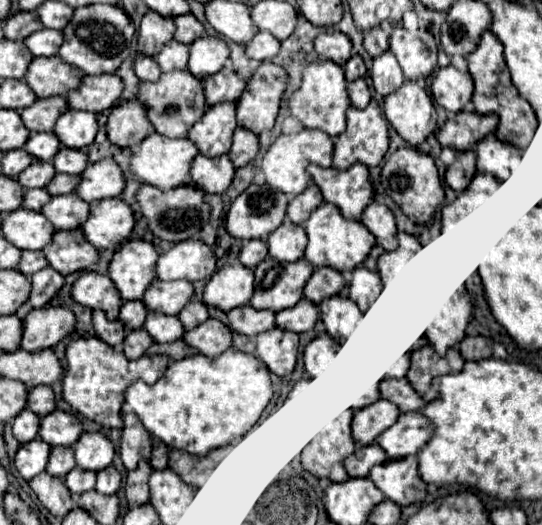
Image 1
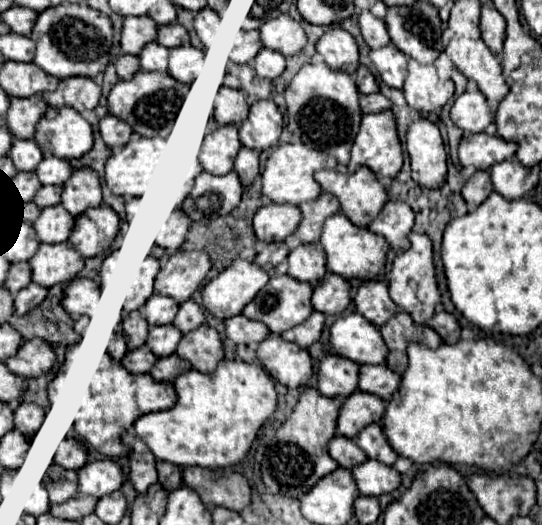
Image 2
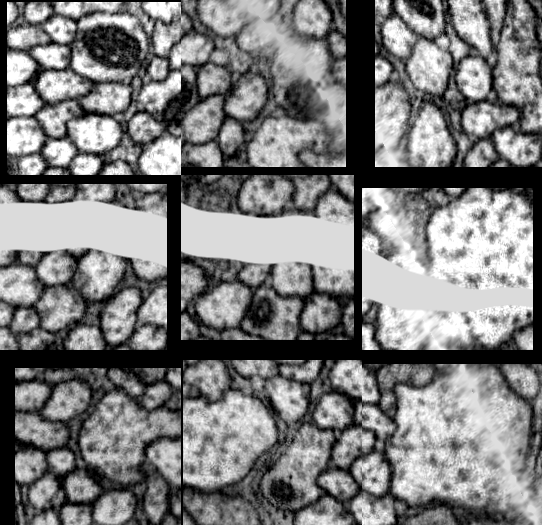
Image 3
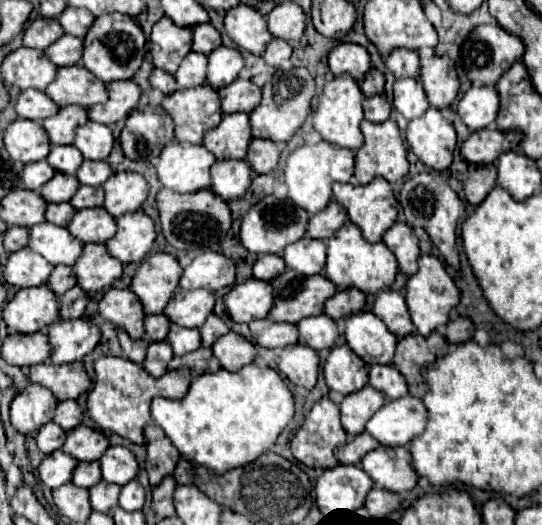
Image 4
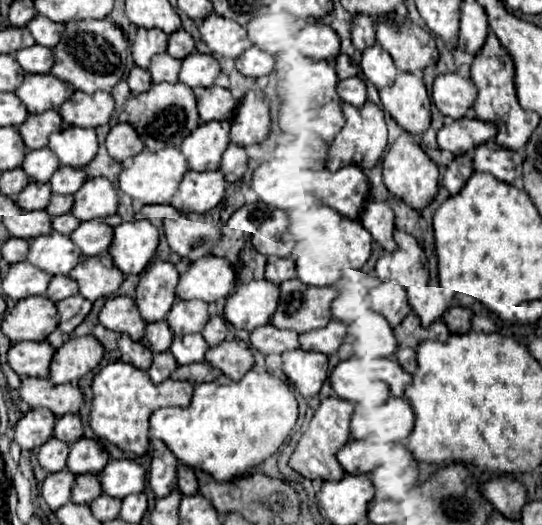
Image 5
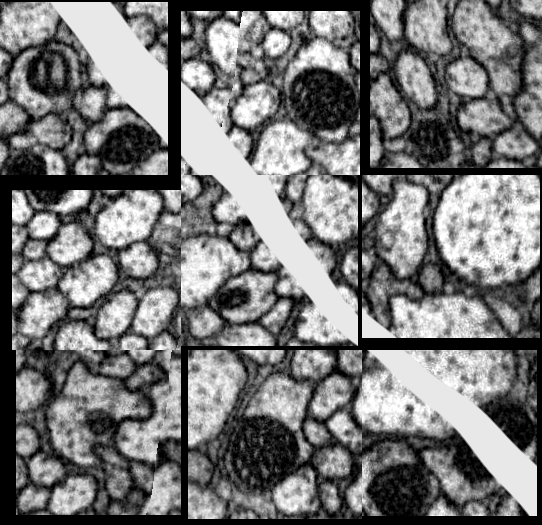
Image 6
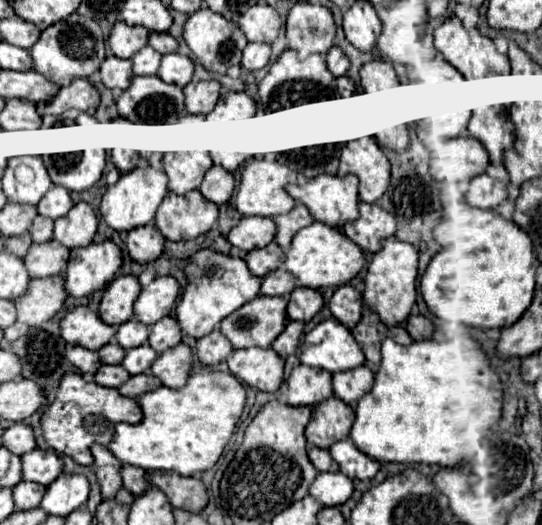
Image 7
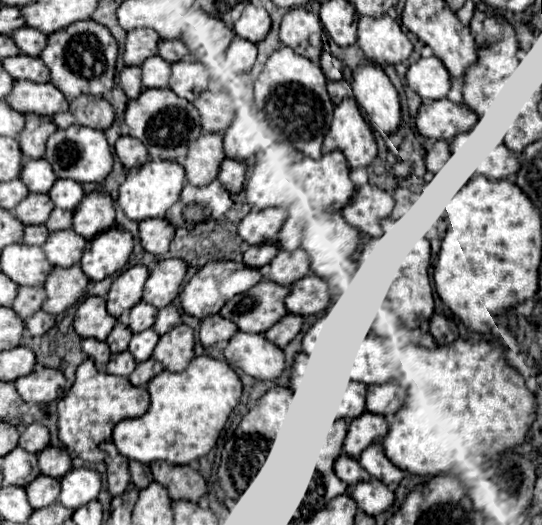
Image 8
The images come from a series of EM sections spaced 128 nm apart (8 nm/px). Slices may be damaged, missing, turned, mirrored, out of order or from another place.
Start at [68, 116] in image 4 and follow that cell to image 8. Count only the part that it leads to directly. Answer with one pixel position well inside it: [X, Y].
[33, 142]

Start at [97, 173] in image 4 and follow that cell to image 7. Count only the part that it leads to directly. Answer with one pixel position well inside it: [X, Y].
[57, 203]

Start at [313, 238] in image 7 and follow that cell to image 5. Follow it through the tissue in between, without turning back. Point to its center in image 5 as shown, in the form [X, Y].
[333, 243]

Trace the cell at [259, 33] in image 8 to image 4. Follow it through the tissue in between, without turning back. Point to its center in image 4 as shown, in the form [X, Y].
[287, 22]

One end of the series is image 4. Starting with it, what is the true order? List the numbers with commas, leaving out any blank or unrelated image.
4, 1, 5, 3, 2, 8, 6, 7

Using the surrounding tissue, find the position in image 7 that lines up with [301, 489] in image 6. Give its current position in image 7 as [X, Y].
[307, 518]

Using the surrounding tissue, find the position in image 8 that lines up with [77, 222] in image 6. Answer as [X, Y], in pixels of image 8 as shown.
[95, 193]

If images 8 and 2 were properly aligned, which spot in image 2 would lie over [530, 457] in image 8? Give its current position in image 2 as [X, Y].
[533, 454]

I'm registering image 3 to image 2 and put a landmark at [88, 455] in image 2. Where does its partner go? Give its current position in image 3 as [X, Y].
[94, 489]

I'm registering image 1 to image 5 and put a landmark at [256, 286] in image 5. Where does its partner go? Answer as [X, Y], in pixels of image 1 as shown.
[228, 266]

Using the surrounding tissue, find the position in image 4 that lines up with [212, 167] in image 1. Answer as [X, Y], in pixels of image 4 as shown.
[223, 176]

